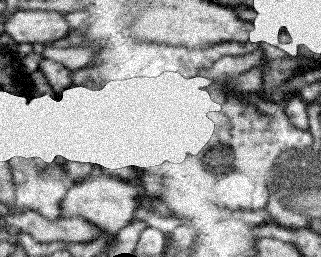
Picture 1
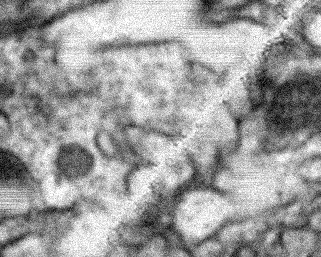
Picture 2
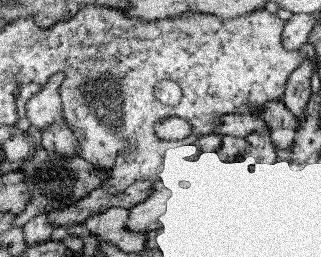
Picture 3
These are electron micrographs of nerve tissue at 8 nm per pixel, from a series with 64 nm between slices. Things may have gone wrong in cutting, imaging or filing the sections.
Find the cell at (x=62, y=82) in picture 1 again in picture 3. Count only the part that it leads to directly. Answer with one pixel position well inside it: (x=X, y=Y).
(x=296, y=32)

